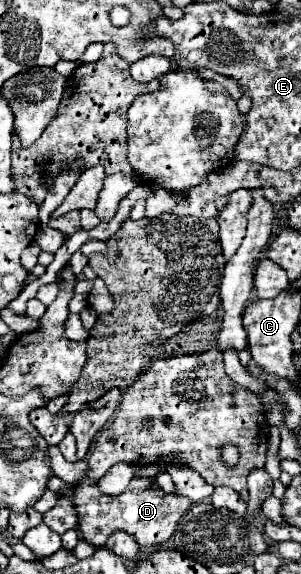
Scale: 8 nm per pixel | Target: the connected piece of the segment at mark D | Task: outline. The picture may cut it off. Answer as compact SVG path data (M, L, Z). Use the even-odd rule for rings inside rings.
M84 477L74 487L74 497L72 497L76 511L78 511L78 517L80 517L80 533L82 533L84 541L88 541L96 547L102 547L106 543L106 539L114 531L120 529L120 531L130 533L140 547L160 547L160 545L164 545L172 537L180 517L190 511L192 501L188 497L168 495L162 489L157 488L159 486L155 479L133 478L126 491L112 497L112 495L106 495L98 489L96 479Z

